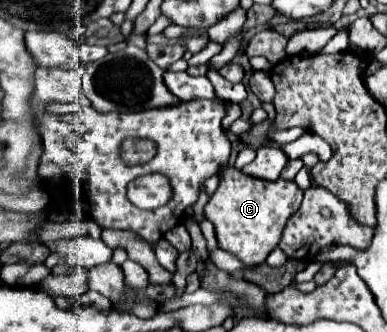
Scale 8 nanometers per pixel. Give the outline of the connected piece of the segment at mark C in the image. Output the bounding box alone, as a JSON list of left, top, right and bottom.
[204,165,302,265]

